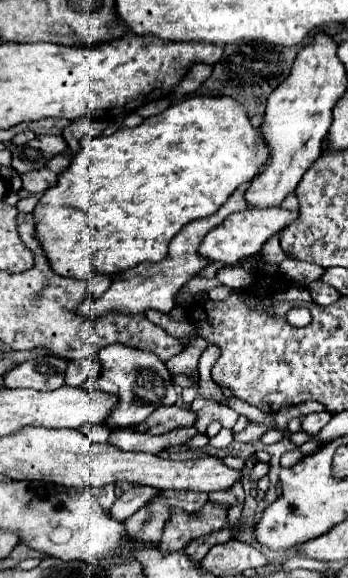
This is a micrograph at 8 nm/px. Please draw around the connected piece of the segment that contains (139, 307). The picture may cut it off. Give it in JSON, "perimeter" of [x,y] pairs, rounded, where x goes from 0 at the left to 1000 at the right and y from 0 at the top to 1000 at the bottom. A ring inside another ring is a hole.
{"perimeter":[[[695,322],[678,325],[667,332],[667,339],[632,356],[632,363],[598,377],[580,377],[580,381],[557,381],[546,388],[534,388],[517,405],[489,419],[489,433],[483,433],[483,453],[448,453],[448,457],[431,457],[431,453],[408,453],[362,471],[345,471],[322,481],[322,491],[316,498],[287,512],[287,516],[270,516],[270,512],[253,512],[236,529],[224,529],[218,543],[236,543],[236,547],[253,547],[253,550],[276,550],[276,547],[305,547],[316,540],[345,540],[345,543],[397,543],[397,540],[420,540],[431,533],[443,536],[460,536],[460,540],[489,540],[506,526],[500,526],[500,516],[511,509],[511,502],[569,474],[569,467],[580,467],[598,453],[580,450],[569,443],[569,426],[580,419],[580,412],[609,398],[621,394],[626,388],[638,388],[638,381],[649,374],[661,374],[667,367],[684,367],[684,363],[701,363],[713,360],[707,356],[707,346],[701,346],[701,329]]]}

